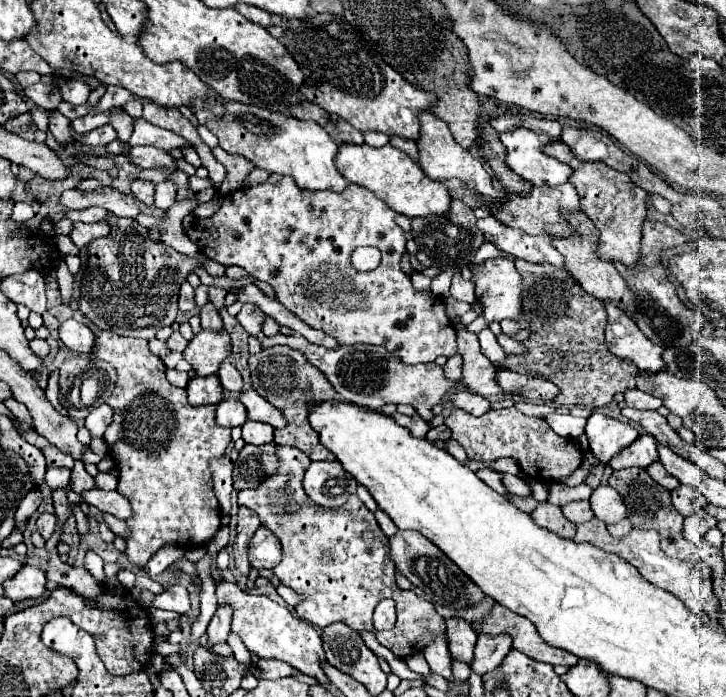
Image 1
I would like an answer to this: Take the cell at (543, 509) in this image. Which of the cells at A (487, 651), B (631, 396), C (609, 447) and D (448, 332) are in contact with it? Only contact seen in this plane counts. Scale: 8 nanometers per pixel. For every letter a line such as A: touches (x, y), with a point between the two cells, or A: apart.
A: apart
B: apart
C: apart
D: apart

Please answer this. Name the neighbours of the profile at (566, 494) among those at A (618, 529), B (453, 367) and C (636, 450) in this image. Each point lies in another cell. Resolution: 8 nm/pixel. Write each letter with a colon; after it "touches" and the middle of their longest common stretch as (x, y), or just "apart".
A: apart
B: apart
C: apart

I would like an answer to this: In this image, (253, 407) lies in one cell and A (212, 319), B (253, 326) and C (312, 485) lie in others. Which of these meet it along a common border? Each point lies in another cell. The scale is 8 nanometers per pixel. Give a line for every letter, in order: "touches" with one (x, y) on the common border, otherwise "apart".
A: apart
B: apart
C: apart

